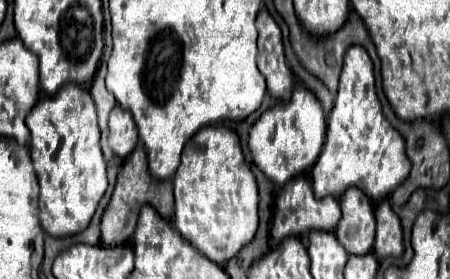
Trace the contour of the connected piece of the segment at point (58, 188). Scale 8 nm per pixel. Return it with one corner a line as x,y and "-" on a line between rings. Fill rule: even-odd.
67,83
57,95
45,95
27,115
31,131
31,157
39,175
39,221
45,233
67,237
83,231
103,193
107,191
107,167
99,145
97,111
93,97
79,83

